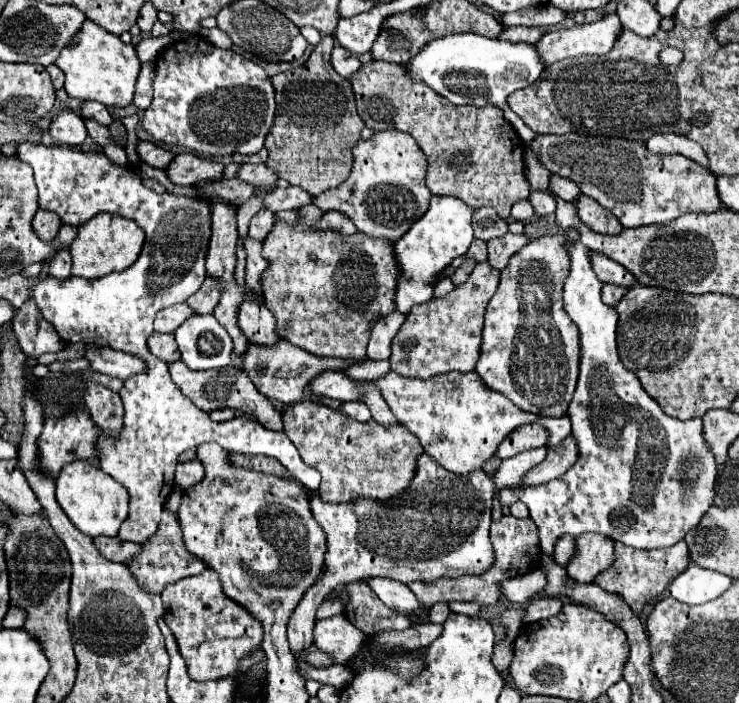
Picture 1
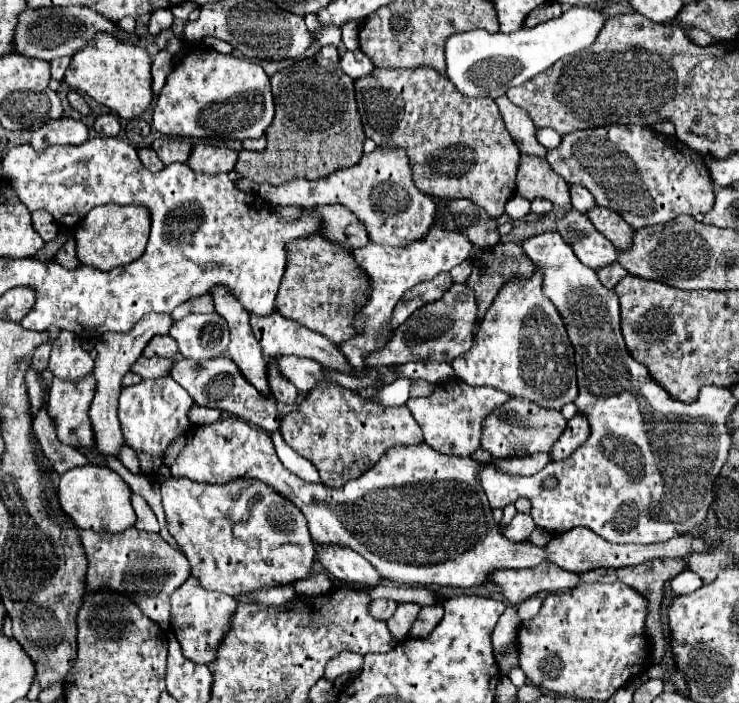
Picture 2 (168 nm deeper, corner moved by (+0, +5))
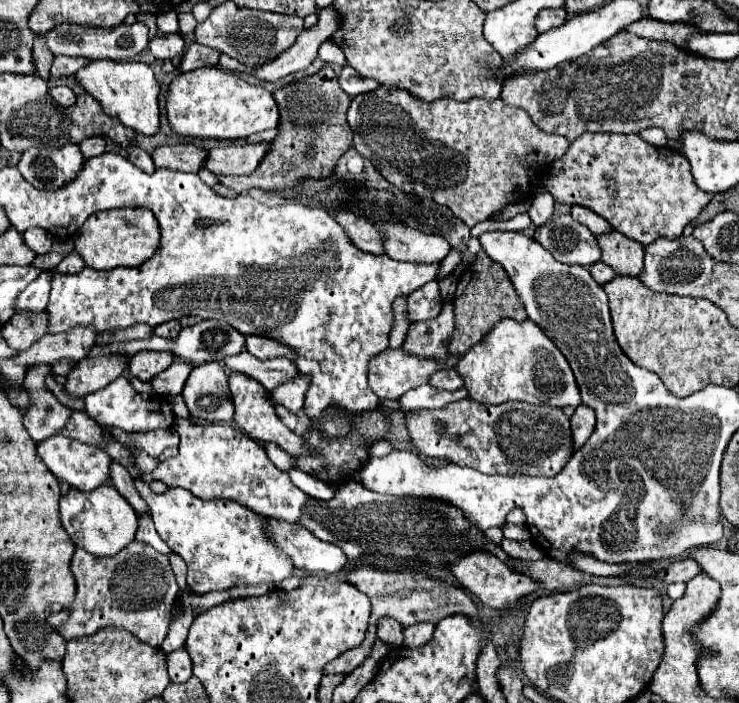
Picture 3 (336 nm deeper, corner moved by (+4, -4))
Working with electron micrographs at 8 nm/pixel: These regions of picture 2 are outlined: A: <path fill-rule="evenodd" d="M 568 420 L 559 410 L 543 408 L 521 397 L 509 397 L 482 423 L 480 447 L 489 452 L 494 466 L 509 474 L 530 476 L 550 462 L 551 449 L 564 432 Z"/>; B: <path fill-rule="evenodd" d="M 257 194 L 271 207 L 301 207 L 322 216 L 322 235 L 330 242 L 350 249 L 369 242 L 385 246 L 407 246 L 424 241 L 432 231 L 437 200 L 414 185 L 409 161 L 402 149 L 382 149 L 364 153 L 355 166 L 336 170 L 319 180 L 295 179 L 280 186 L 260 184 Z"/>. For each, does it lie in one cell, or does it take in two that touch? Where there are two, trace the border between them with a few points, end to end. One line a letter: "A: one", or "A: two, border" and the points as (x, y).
A: two, border (549, 455), (544, 452), (538, 452), (492, 461)
B: two, border (310, 208), (326, 204), (344, 205), (364, 223), (370, 240)

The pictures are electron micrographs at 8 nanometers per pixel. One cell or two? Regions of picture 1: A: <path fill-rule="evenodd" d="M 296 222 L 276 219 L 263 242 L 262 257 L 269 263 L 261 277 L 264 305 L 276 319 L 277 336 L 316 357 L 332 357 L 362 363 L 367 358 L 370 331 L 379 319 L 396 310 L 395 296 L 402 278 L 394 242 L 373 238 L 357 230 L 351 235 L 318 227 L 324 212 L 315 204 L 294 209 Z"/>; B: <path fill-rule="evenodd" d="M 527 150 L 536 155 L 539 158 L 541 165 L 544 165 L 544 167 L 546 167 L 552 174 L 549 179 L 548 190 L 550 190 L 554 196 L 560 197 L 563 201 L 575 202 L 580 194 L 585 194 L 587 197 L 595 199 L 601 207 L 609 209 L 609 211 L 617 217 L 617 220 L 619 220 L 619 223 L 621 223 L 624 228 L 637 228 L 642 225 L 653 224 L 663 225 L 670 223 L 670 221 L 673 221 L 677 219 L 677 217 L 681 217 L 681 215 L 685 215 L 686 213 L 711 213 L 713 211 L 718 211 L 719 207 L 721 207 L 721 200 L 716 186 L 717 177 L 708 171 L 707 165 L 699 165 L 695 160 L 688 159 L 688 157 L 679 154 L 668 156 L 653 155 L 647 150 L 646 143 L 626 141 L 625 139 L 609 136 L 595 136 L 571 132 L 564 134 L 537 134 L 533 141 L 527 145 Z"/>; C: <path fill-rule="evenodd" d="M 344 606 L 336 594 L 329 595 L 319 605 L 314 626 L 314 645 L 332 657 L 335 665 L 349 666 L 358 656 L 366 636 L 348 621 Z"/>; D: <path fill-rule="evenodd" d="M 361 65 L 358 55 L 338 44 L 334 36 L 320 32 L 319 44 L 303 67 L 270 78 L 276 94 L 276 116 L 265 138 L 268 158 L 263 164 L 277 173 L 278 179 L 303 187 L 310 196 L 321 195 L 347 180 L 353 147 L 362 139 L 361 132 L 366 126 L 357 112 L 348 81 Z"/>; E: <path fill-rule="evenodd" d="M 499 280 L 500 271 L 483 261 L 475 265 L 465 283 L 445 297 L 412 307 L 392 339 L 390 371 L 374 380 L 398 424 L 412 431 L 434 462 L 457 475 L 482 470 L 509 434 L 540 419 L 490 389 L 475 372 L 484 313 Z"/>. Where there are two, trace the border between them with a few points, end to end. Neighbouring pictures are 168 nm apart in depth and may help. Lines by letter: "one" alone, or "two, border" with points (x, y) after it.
A: one
B: two, border (552, 174), (569, 178), (579, 189), (580, 193)
C: two, border (343, 614), (339, 612), (321, 620), (316, 620)
D: two, border (336, 42), (329, 55), (330, 65), (336, 72), (347, 78)
E: two, border (390, 370), (394, 370), (403, 376), (421, 379), (442, 372), (474, 370)

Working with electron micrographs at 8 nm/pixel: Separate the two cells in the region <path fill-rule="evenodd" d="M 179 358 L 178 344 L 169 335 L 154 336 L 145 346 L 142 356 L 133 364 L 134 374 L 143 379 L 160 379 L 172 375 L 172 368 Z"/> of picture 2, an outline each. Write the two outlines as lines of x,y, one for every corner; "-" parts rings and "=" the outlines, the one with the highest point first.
169,335
154,336
147,346
145,346
142,355
144,358
158,356
177,359
179,358
178,344
176,344
=
142,355
133,364
132,371
143,379
160,379
172,375
172,368
175,361
176,359
158,356
144,358

